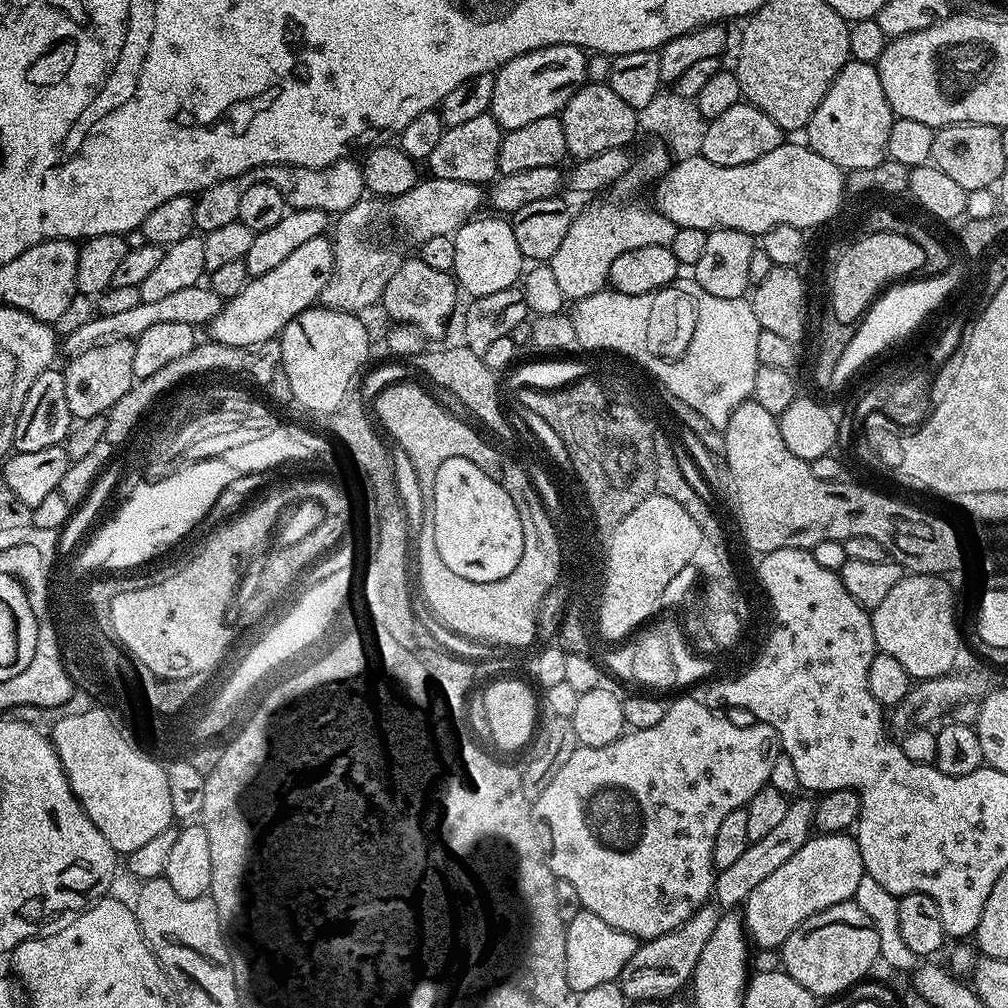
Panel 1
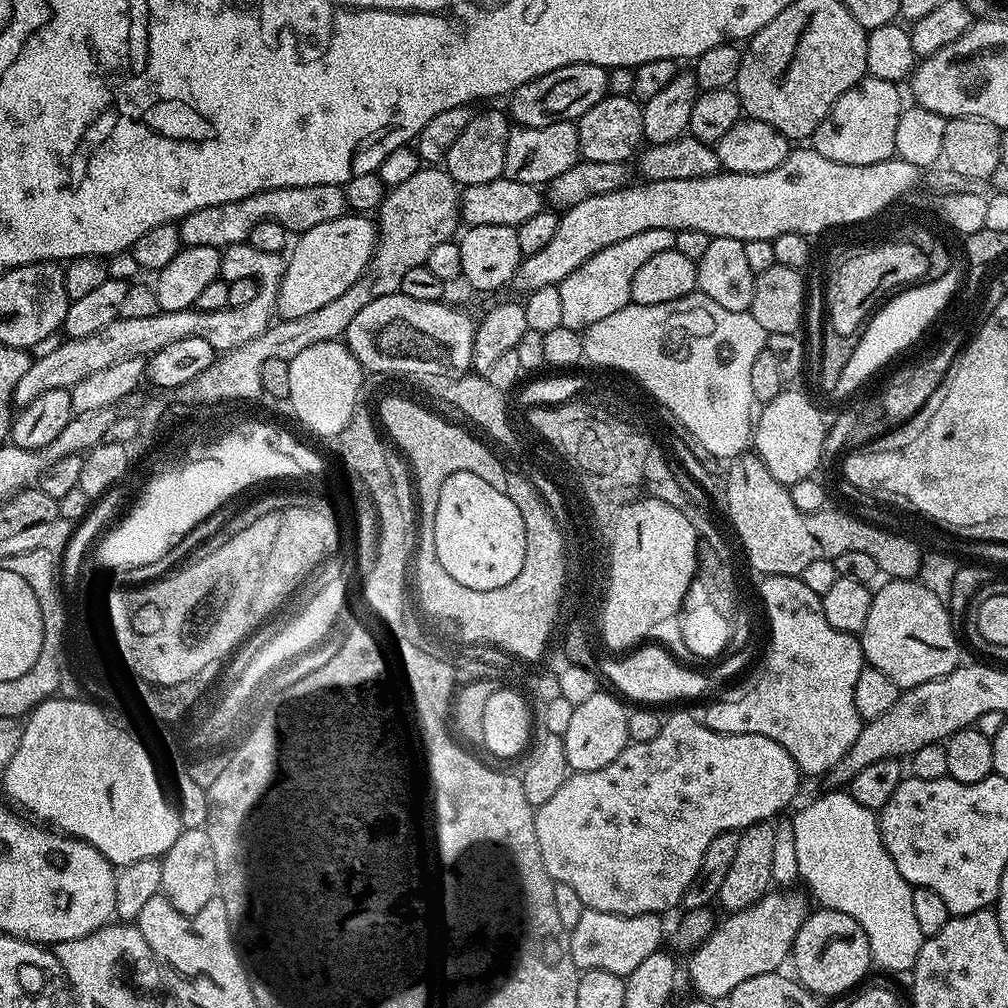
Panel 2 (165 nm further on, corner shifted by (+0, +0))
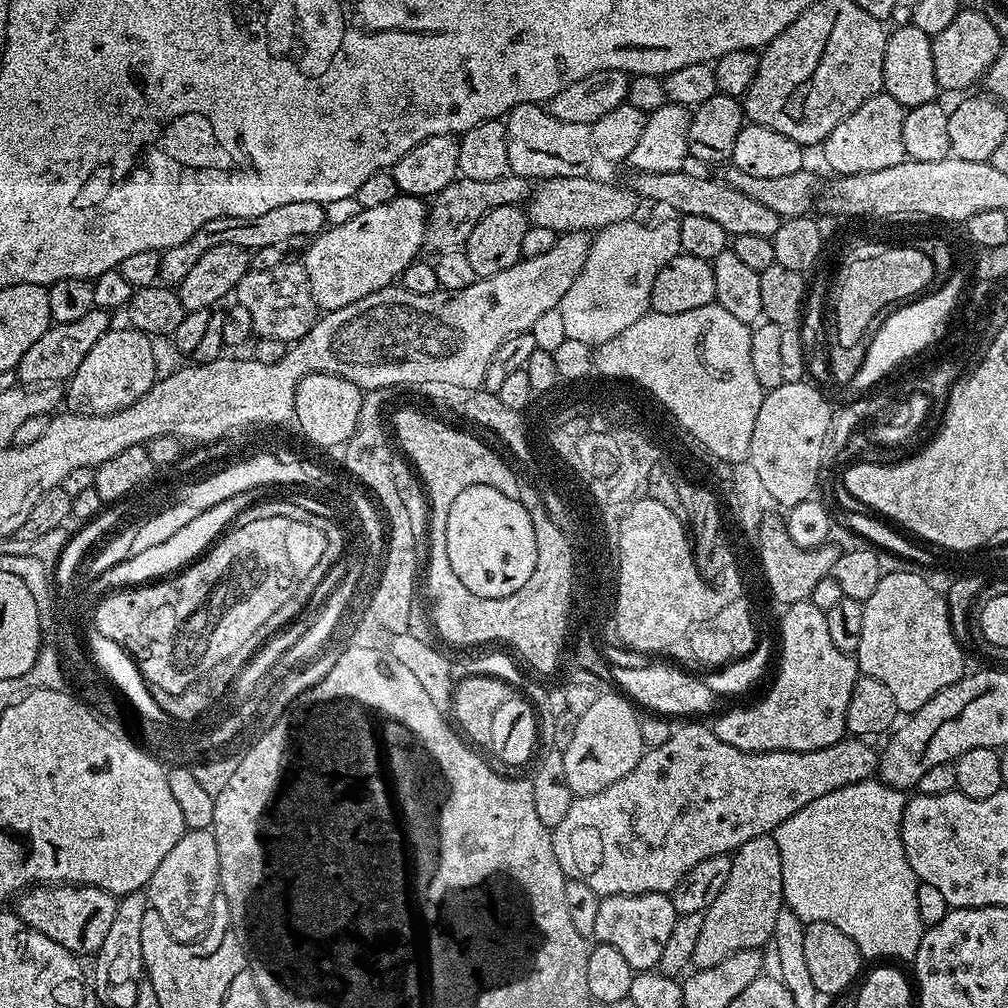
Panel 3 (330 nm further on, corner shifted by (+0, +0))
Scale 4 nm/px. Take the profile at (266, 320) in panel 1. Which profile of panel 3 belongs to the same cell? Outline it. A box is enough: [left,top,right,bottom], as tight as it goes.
[302,194,428,312]

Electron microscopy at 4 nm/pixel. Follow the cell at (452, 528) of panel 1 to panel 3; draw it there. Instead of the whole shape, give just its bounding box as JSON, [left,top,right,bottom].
[448,488,534,598]

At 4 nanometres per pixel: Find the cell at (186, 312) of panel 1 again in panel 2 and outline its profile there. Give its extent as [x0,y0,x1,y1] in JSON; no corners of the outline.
[12,242,287,405]

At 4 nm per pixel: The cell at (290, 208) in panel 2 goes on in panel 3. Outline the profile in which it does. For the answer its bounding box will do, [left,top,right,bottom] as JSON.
[159,202,324,286]

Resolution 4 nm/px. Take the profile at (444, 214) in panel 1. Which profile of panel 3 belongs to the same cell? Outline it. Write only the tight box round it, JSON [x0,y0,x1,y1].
[526,175,638,234]

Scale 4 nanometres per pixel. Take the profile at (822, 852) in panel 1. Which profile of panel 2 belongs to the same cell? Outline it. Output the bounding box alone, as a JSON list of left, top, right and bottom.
[688,890,806,1002]

